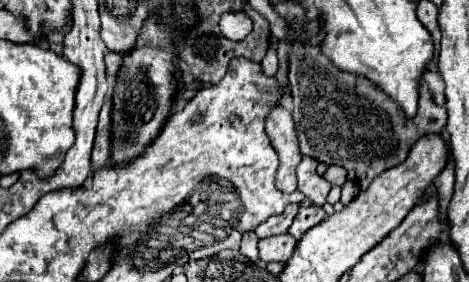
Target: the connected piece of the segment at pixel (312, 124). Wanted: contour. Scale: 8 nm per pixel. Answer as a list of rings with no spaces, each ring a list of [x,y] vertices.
[[[318,43],[316,45],[300,45],[294,55],[290,55],[290,89],[292,89],[292,101],[294,101],[294,121],[298,131],[300,149],[304,155],[314,157],[320,163],[326,165],[342,165],[344,169],[354,169],[358,177],[358,185],[366,189],[374,177],[378,177],[382,171],[398,165],[408,155],[408,149],[426,133],[442,133],[446,125],[446,109],[436,105],[432,95],[428,93],[426,81],[422,79],[420,85],[420,103],[418,113],[414,119],[406,119],[404,113],[398,109],[394,101],[384,97],[370,81],[364,81],[362,77],[344,73],[336,69],[322,53]]]

